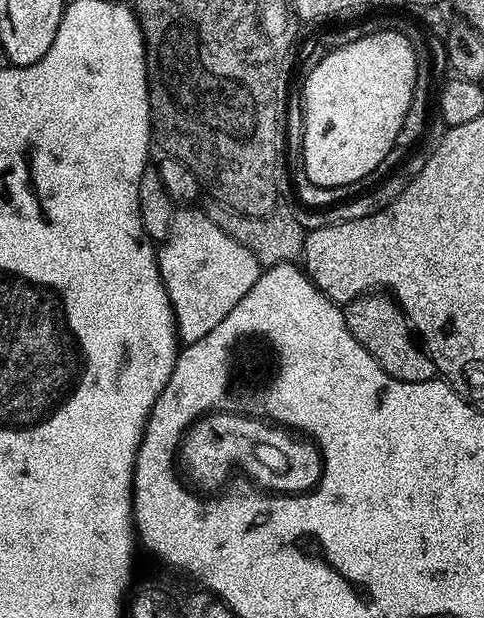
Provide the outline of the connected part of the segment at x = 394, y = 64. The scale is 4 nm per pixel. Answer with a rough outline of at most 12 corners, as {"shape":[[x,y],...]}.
{"shape":[[376,28],[306,71],[303,170],[355,186],[383,166],[420,81]]}

